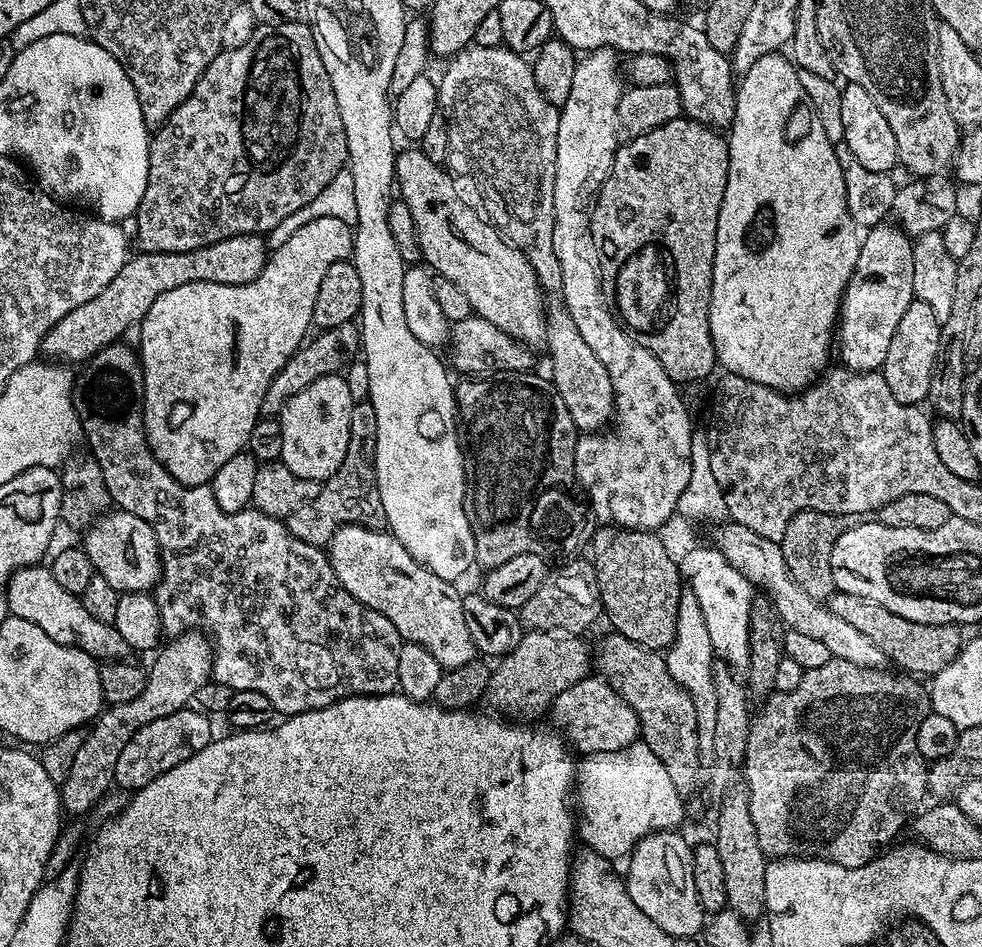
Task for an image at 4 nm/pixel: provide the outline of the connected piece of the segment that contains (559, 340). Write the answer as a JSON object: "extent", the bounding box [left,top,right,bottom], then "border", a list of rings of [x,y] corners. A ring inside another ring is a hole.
{"extent":[546,307,618,434],"border":[[[563,307],[549,311],[546,316],[546,345],[548,356],[552,359],[550,379],[555,384],[558,394],[562,394],[562,402],[566,402],[566,410],[570,410],[570,418],[574,418],[574,426],[581,433],[596,434],[608,419],[613,419],[614,409],[618,404],[616,387],[610,382],[610,374],[606,374],[606,366],[598,362],[598,354],[586,346],[582,334],[578,334],[578,326],[574,326],[574,318],[564,311]]]}

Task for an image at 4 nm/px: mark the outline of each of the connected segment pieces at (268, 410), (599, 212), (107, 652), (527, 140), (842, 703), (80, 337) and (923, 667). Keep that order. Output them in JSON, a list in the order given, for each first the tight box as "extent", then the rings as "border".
[{"extent":[260,322,362,417],"border":[[[354,322],[323,329],[316,335],[318,335],[316,338],[311,337],[302,344],[300,349],[287,360],[286,366],[275,375],[273,382],[267,387],[266,394],[263,395],[262,406],[260,407],[261,417],[279,417],[281,409],[284,408],[284,404],[289,398],[300,393],[310,382],[314,382],[320,377],[341,373],[357,357],[362,346],[360,330]]]},{"extent":[592,118,728,385],"border":[[[681,118],[666,122],[666,126],[658,126],[633,140],[625,140],[617,147],[616,157],[612,163],[606,182],[600,187],[592,205],[592,233],[594,242],[600,251],[600,263],[605,269],[616,268],[616,300],[614,296],[614,312],[621,324],[632,333],[642,346],[650,350],[650,354],[660,357],[666,374],[677,385],[692,384],[695,380],[704,380],[712,371],[717,371],[716,351],[710,338],[710,290],[712,289],[712,271],[714,270],[714,250],[718,234],[718,214],[722,210],[722,198],[726,194],[726,178],[728,177],[728,141],[719,131],[707,124],[699,124],[696,120]]]},{"extent":[8,567,129,662],"border":[[[51,567],[20,568],[8,579],[8,611],[26,622],[34,622],[49,638],[62,646],[70,646],[90,654],[97,662],[122,660],[129,655],[128,643],[112,624],[98,622],[78,596],[70,594],[56,581]]]},{"extent":[438,44,562,294],"border":[[[472,44],[462,49],[461,52],[457,52],[455,56],[447,61],[447,64],[448,69],[445,70],[444,77],[438,80],[439,111],[444,114],[444,121],[448,124],[448,133],[450,134],[447,167],[457,177],[465,176],[476,187],[476,192],[480,195],[481,205],[479,204],[479,207],[482,209],[483,215],[500,229],[501,236],[508,243],[513,244],[518,250],[522,250],[522,254],[526,254],[530,266],[534,266],[536,277],[540,280],[541,289],[547,290],[549,293],[552,291],[552,294],[559,293],[562,286],[562,270],[558,266],[558,254],[554,254],[554,166],[558,158],[558,118],[560,117],[560,109],[557,105],[551,104],[538,90],[538,86],[534,82],[531,63],[521,53],[513,52],[510,48]]]},{"extent":[742,658,930,868],"border":[[[834,658],[830,662],[826,662],[826,666],[818,666],[818,670],[805,672],[802,682],[798,682],[798,686],[794,690],[789,692],[773,691],[772,695],[761,703],[764,705],[761,706],[760,713],[756,712],[751,717],[752,725],[746,738],[742,780],[747,787],[750,798],[750,818],[754,818],[758,846],[762,846],[765,857],[819,858],[834,862],[838,866],[861,868],[871,860],[876,859],[878,850],[893,843],[891,840],[903,830],[908,815],[910,815],[910,820],[913,813],[925,803],[925,801],[923,802],[924,796],[929,795],[929,765],[918,750],[918,730],[919,724],[930,712],[929,689],[919,679],[913,678],[911,675],[888,671],[884,668],[863,668],[856,666],[854,662]]]},{"extent":[40,234,269,365],"border":[[[260,234],[226,238],[222,242],[185,252],[140,252],[129,258],[122,270],[110,278],[110,286],[106,286],[106,290],[98,290],[90,302],[82,302],[82,306],[70,310],[66,318],[59,320],[44,335],[40,352],[48,355],[45,357],[52,362],[67,362],[69,365],[87,362],[106,345],[115,344],[124,338],[131,328],[133,331],[144,319],[150,306],[154,306],[154,302],[166,294],[166,290],[174,290],[190,282],[218,282],[226,286],[254,282],[254,278],[262,274],[269,255],[265,237]]]},{"extent":[826,591,966,678],"border":[[[833,591],[826,601],[828,608],[838,618],[844,619],[849,626],[855,626],[878,650],[882,650],[885,661],[897,664],[897,669],[916,678],[932,678],[944,667],[954,662],[966,643],[965,629],[958,624],[923,624],[910,622],[886,606],[871,604],[869,600],[858,598],[858,594]]]}]

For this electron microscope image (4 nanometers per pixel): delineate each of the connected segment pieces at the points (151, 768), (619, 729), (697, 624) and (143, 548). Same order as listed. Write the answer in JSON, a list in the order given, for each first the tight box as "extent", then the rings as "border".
[{"extent":[114,706,214,790],"border":[[[189,706],[174,714],[166,714],[166,718],[154,718],[154,722],[146,722],[130,742],[126,742],[122,754],[118,754],[118,766],[114,766],[114,784],[118,789],[135,790],[144,788],[154,778],[166,774],[166,770],[174,770],[178,762],[186,762],[186,758],[194,758],[198,750],[211,744],[214,739],[212,724],[205,713]]]},{"extent":[551,674,640,754],"border":[[[589,674],[582,682],[574,682],[574,686],[570,686],[570,690],[562,690],[562,694],[558,694],[558,698],[552,701],[551,716],[553,722],[557,724],[555,727],[562,733],[565,741],[577,753],[580,751],[580,754],[614,753],[637,743],[640,736],[640,723],[634,714],[634,710],[630,710],[627,702],[599,674]]]},{"extent":[666,590,718,753],"border":[[[684,590],[680,594],[678,606],[678,626],[674,634],[674,642],[667,649],[666,659],[670,678],[678,682],[690,694],[690,702],[694,702],[694,714],[698,714],[698,742],[701,753],[711,753],[714,746],[714,722],[718,711],[718,690],[714,690],[714,651],[710,633],[703,620],[702,607],[695,600],[692,591]]]},{"extent":[82,510,160,593],"border":[[[109,510],[83,533],[82,547],[97,576],[106,578],[116,592],[151,593],[160,580],[160,547],[150,522],[138,514]]]}]

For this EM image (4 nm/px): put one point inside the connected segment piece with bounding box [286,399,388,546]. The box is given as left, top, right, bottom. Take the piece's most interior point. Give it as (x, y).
(351, 496)

